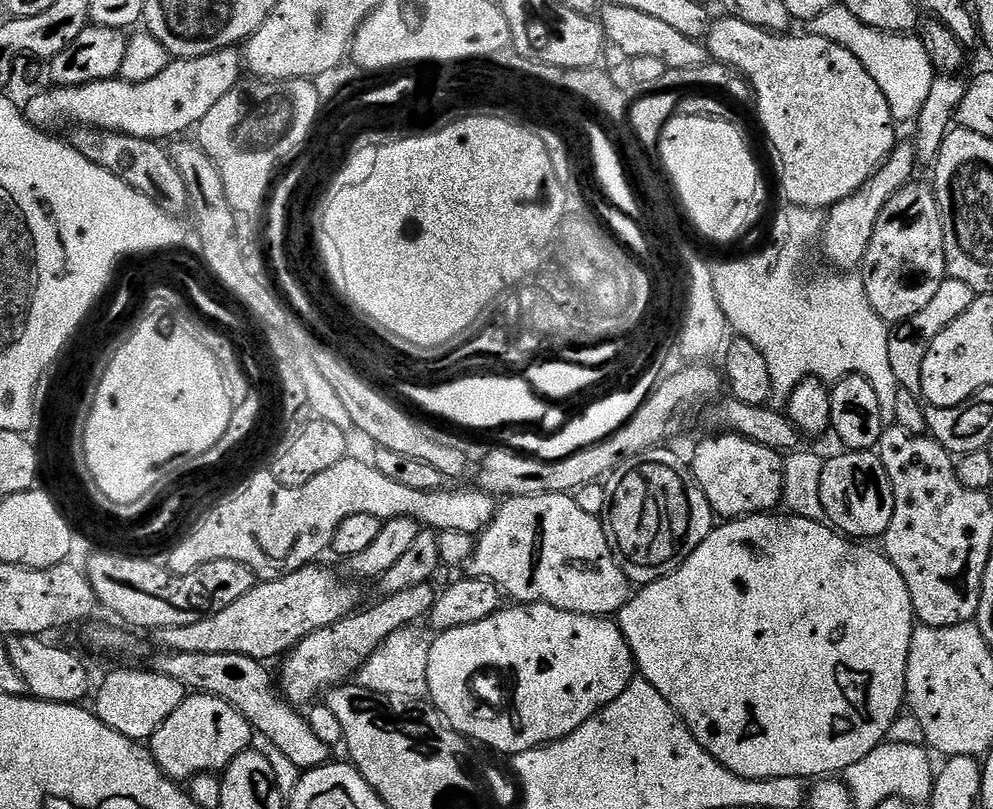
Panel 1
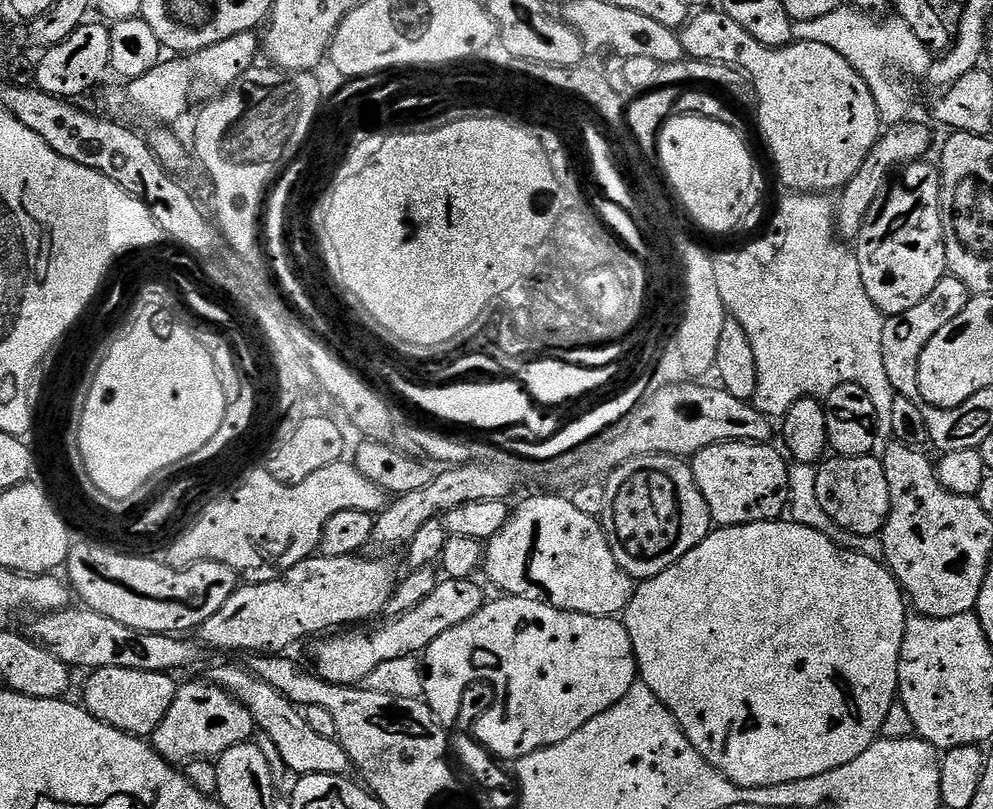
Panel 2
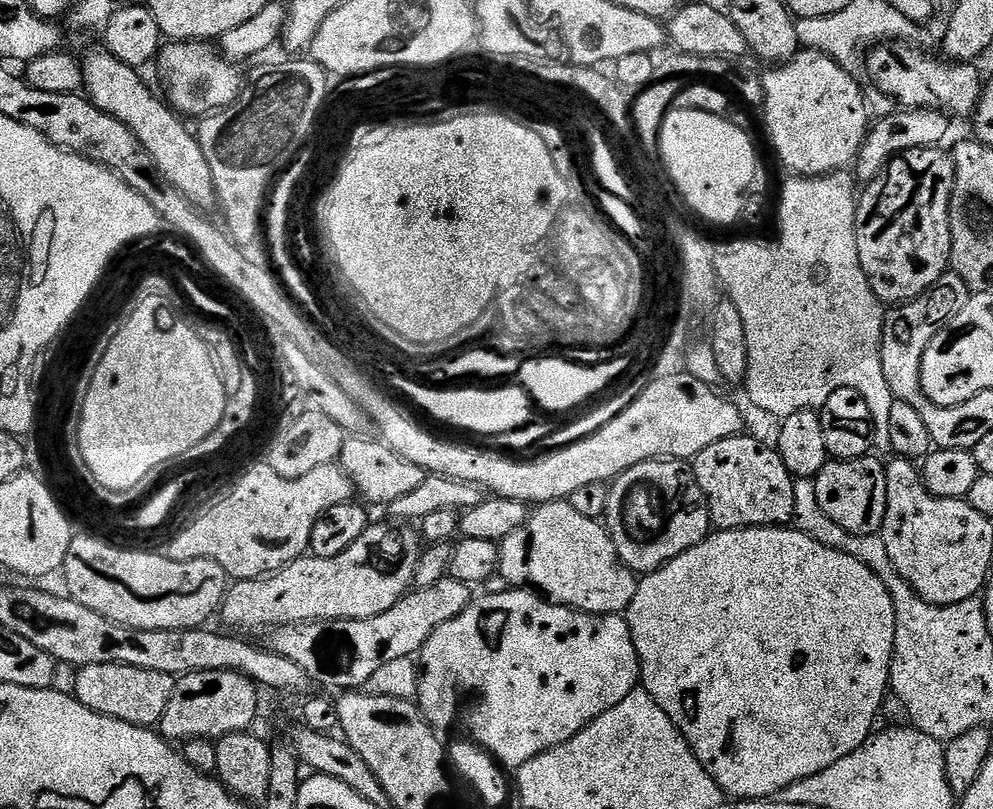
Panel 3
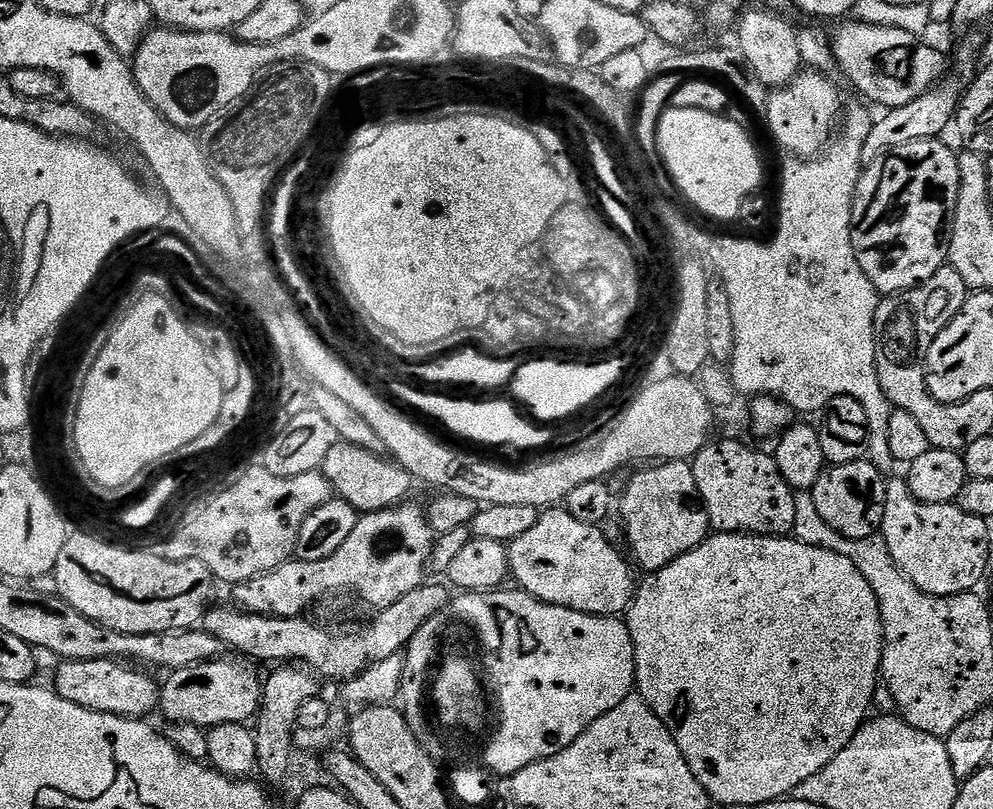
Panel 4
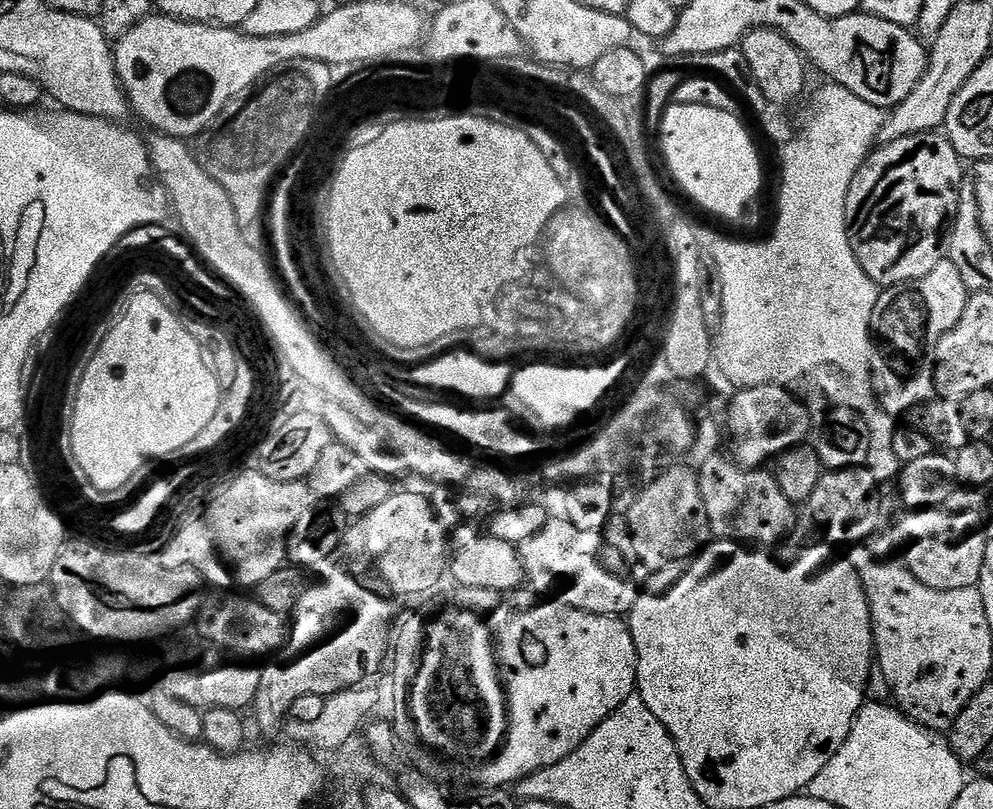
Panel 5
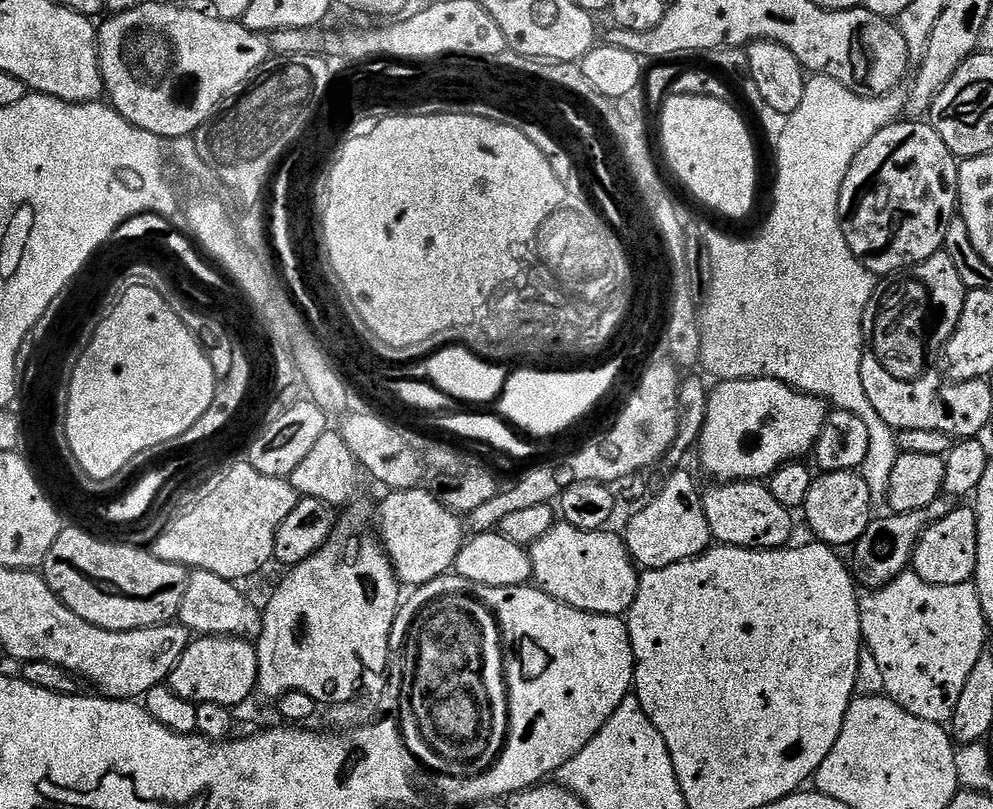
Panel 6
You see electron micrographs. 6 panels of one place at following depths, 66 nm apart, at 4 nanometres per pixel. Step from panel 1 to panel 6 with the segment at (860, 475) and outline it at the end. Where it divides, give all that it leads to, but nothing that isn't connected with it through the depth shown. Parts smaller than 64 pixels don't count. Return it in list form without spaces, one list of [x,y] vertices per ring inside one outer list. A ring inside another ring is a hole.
[[[856,470],[817,475],[810,486],[810,494],[806,494],[802,515],[819,543],[836,550],[844,550],[844,547],[848,548],[862,538],[862,534],[874,519],[870,489],[866,487],[866,482]]]

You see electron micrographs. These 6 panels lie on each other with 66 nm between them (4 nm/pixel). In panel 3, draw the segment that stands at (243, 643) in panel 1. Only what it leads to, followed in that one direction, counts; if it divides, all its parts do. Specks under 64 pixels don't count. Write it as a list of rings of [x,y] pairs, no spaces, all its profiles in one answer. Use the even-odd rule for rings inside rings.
[[[404,522],[387,523],[369,523],[362,538],[358,538],[354,546],[334,558],[318,558],[305,554],[270,576],[261,576],[259,580],[235,581],[224,595],[218,620],[225,624],[225,629],[233,633],[252,634],[248,632],[260,632],[263,628],[275,630],[291,624],[313,624],[319,620],[361,620],[386,614],[386,610],[390,610],[390,606],[397,604],[400,597],[413,587],[416,567],[422,553],[421,533],[415,527]]]

